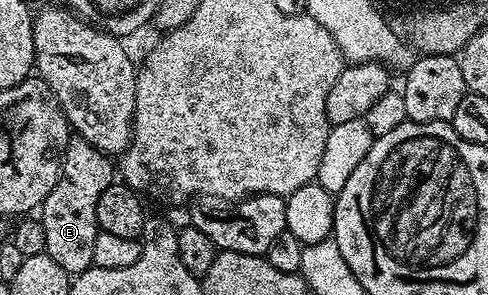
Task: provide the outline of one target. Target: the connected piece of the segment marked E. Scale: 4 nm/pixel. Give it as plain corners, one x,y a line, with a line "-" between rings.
74,133
61,160
61,175
55,188
46,196
39,207
39,220
43,224
43,236
47,236
45,253
71,276
76,276
93,266
97,217
95,208
99,196
115,182
115,166
110,155
88,143
83,136

